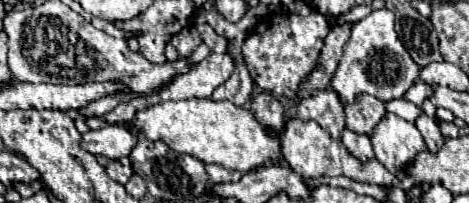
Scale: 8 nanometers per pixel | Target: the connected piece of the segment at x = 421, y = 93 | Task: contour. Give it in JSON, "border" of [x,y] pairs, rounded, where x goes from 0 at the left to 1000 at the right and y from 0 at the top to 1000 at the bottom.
{"border":[[[891,399],[866,468],[861,468],[861,488],[870,488],[870,498],[878,498],[883,517],[900,517],[904,507],[904,488],[913,488],[913,478],[921,478],[921,429],[917,419],[908,419],[908,409],[900,409],[900,399]]]}

